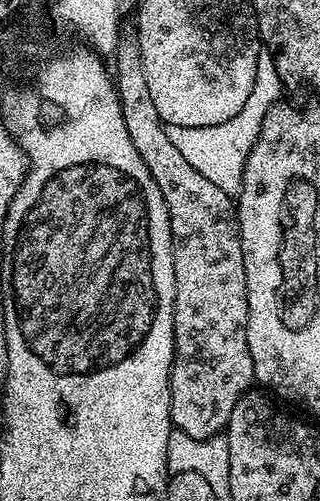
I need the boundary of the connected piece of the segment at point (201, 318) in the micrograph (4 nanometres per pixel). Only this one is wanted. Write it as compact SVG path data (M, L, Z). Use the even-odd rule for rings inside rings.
M128 28L120 35L114 59L114 81L116 94L120 97L122 120L126 120L126 132L138 148L138 154L146 160L162 200L166 200L166 212L170 216L172 233L172 255L174 256L174 280L176 281L176 302L174 303L174 338L176 356L172 361L172 424L179 433L195 439L208 439L219 435L227 427L230 412L243 394L247 394L254 382L256 369L250 356L248 343L248 289L244 253L240 243L240 223L233 195L222 192L218 184L206 180L194 164L182 157L174 148L168 135L168 127L154 108L150 88L146 84L146 72L142 68L140 42L135 29Z

